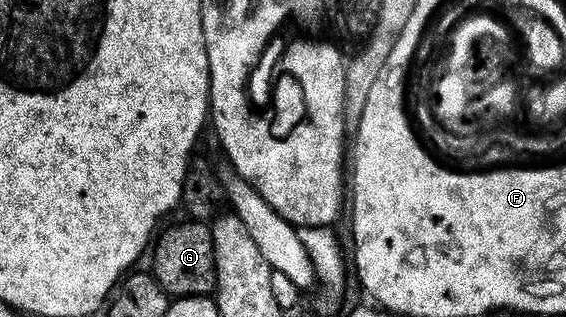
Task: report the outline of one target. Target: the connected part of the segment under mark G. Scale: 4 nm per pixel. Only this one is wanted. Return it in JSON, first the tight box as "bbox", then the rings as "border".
{"bbox":[150,222,215,298],"border":[[[203,222],[186,223],[175,224],[163,233],[160,231],[159,241],[158,236],[154,241],[155,257],[152,258],[150,267],[155,281],[171,298],[206,296],[215,291],[215,259],[210,227]]]}

